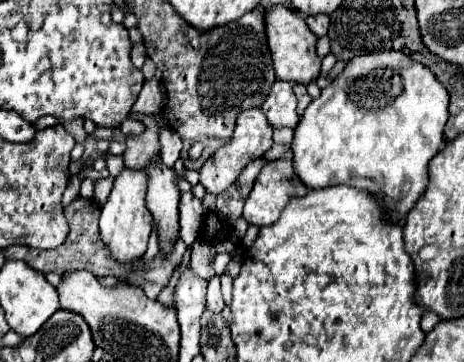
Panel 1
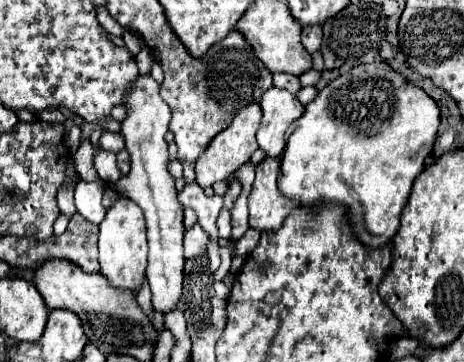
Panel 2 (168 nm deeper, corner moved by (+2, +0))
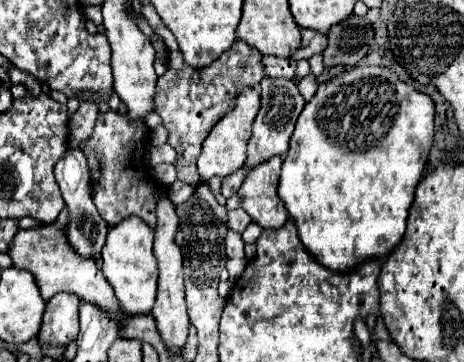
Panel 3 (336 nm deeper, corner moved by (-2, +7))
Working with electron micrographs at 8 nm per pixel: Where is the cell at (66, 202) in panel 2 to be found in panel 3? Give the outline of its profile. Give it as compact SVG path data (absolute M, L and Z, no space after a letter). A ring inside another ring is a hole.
M64 208L54 224L32 228L32 230L20 230L12 244L10 244L10 258L16 268L28 270L40 288L40 294L44 300L50 300L58 292L72 292L78 294L80 300L88 300L90 304L96 304L100 310L104 310L112 320L122 324L128 316L122 312L116 294L112 292L112 286L106 282L104 274L98 270L94 258L84 258L76 252L72 252L72 246L68 244L66 236L62 234L62 226L68 222L68 208Z

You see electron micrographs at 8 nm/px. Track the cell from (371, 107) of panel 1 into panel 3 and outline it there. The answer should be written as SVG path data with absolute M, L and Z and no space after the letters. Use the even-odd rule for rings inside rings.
M356 66L352 70L346 70L342 74L338 74L336 78L324 82L318 86L318 92L314 94L314 98L304 106L298 122L296 122L296 130L292 136L292 152L290 156L284 160L282 164L282 176L280 176L280 184L278 184L278 196L282 198L286 210L290 212L290 216L296 222L298 234L302 244L316 256L316 260L320 264L324 264L326 268L338 270L338 272L346 272L350 270L354 264L358 264L360 260L370 260L370 258L382 258L388 256L394 246L402 240L404 230L406 230L406 218L408 218L408 208L414 200L414 190L424 174L424 166L428 162L428 154L432 148L432 138L434 138L434 102L428 94L422 94L418 90L414 90L414 86L398 80L398 76L384 66Z

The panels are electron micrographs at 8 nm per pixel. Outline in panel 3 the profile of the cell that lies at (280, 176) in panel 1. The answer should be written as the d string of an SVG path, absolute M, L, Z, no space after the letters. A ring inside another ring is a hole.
M272 156L264 164L258 164L246 174L242 188L238 190L234 202L238 208L246 210L250 218L262 228L280 228L288 220L284 202L278 198L278 178L280 178L282 158Z

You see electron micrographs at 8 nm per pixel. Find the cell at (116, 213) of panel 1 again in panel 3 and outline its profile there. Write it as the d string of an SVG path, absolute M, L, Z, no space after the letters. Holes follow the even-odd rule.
M130 216L108 230L108 238L102 248L102 274L114 288L116 298L120 300L120 306L128 316L150 312L156 298L158 270L152 256L152 240L152 228L144 224L144 220L140 220L138 216Z

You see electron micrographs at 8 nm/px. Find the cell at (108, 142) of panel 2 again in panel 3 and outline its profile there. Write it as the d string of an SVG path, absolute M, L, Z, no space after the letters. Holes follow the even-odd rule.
M110 110L104 116L98 116L94 134L86 144L80 148L84 150L88 164L90 164L90 178L92 178L92 200L100 212L100 216L110 224L118 224L128 216L140 216L152 228L156 224L156 202L154 202L154 188L152 176L148 172L134 172L134 158L138 148L146 142L146 130L140 124L130 124L126 116Z

